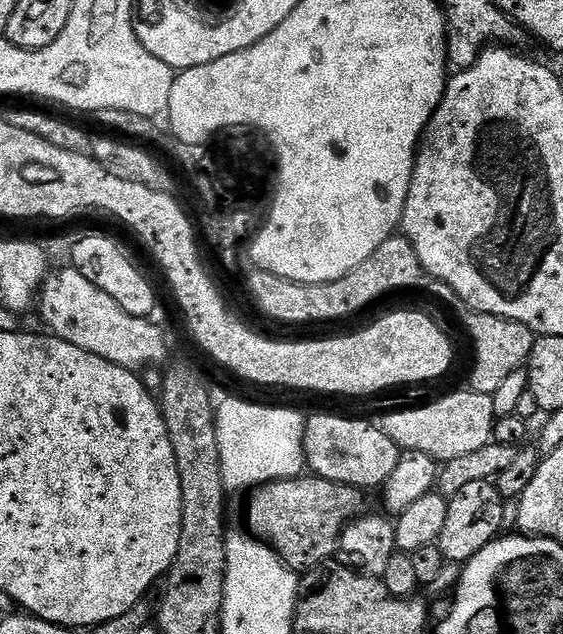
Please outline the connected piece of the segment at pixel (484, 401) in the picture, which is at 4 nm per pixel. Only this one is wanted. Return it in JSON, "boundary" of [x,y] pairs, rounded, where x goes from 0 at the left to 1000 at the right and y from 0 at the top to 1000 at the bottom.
{"boundary":[[[826,614],[808,623],[792,623],[773,636],[751,642],[728,642],[723,648],[693,648],[675,662],[679,680],[714,711],[760,715],[769,724],[790,727],[845,715],[874,696],[877,683],[877,631],[849,614]]]}

